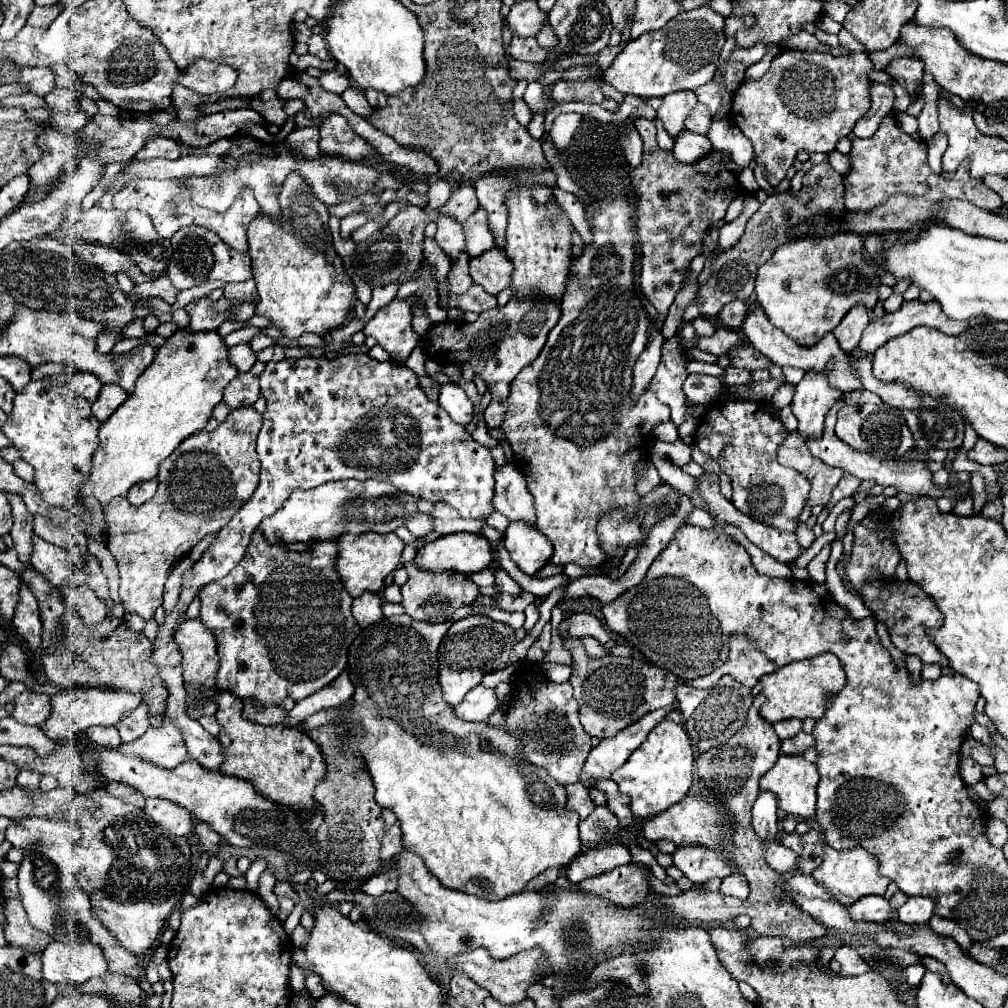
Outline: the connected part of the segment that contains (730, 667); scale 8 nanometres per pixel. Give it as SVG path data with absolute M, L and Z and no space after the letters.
M732 634L730 638L730 656L724 662L724 666L716 668L708 676L698 677L683 683L698 689L710 689L718 682L720 676L730 674L738 682L744 682L744 686L754 686L760 676L778 670L774 662L770 662L762 650L756 650L752 638L748 634Z

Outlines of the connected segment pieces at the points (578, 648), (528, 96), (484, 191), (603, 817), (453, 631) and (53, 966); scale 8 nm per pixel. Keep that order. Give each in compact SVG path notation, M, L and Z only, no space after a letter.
M564 638L564 648L572 654L570 684L580 704L580 722L590 736L614 736L644 714L676 702L676 686L682 684L682 680L646 660L620 656L590 658L580 638Z
M528 84L524 92L524 102L532 110L532 114L546 114L552 108L554 100L546 96L546 88L542 84Z
M482 176L474 182L476 196L480 206L488 212L488 222L490 230L496 236L498 246L502 248L504 242L504 232L506 232L506 222L508 222L508 208L506 208L506 194L512 188L514 180L508 176Z
M594 810L586 820L580 822L580 840L586 848L594 848L602 844L602 834L616 834L618 820L610 810Z
M468 616L452 624L444 642L440 644L438 660L440 660L440 686L444 692L444 700L450 706L456 706L474 686L482 682L482 678L490 672L502 670L512 664L510 654L514 644L524 638L522 630L514 630L508 624L494 622L488 616Z
M50 942L42 952L42 976L54 984L78 986L106 970L102 950L92 942Z

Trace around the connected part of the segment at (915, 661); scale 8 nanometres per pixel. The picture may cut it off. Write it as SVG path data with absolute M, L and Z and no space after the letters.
M906 656L906 670L910 674L910 682L920 682L922 662L920 662L918 656Z

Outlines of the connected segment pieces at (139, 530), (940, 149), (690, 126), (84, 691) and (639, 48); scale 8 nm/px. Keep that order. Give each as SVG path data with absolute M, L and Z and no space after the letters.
M252 406L230 410L216 430L200 430L200 434L188 436L176 448L176 454L160 464L160 484L152 500L136 508L126 506L126 498L116 498L104 508L108 516L106 544L118 562L120 598L126 612L150 620L156 608L162 606L164 584L172 566L188 556L206 534L222 530L254 494L260 474L256 454L260 416Z
M940 132L936 133L932 139L927 142L927 158L928 164L931 170L937 174L943 176L942 170L942 156L948 146L947 136Z
M698 102L698 106L696 106L696 108L692 110L692 114L686 118L684 126L686 126L686 130L690 130L690 132L696 132L696 134L706 136L706 134L708 134L708 128L710 128L710 122L712 122L712 114L710 114L708 106Z
M72 688L60 690L60 694L52 696L52 714L40 726L48 738L60 742L72 738L74 734L86 732L88 726L114 726L120 716L128 710L134 710L142 702L144 694L132 694L128 690L112 690L112 688L76 688L76 702L72 702Z
M710 6L684 10L672 18L662 30L644 32L630 40L624 50L614 58L610 68L602 74L602 80L622 94L634 94L642 98L666 96L678 90L696 90L714 76L716 56L724 46L724 16Z

